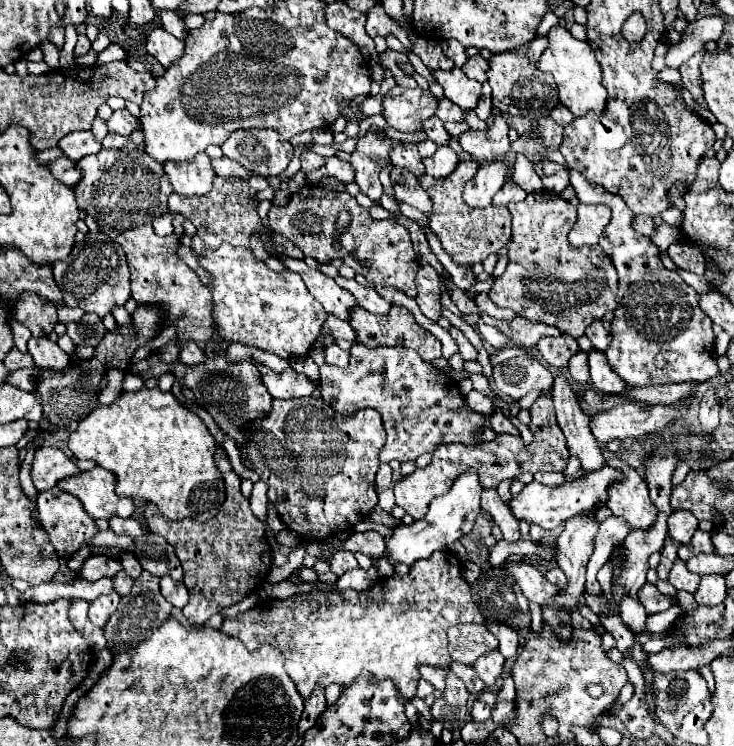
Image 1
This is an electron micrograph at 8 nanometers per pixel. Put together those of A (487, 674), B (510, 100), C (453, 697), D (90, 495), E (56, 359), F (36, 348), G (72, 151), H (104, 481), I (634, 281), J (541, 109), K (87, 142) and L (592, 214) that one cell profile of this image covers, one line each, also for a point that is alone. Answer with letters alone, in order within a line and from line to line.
A
B J
C
D H
E F
G K
I
L

